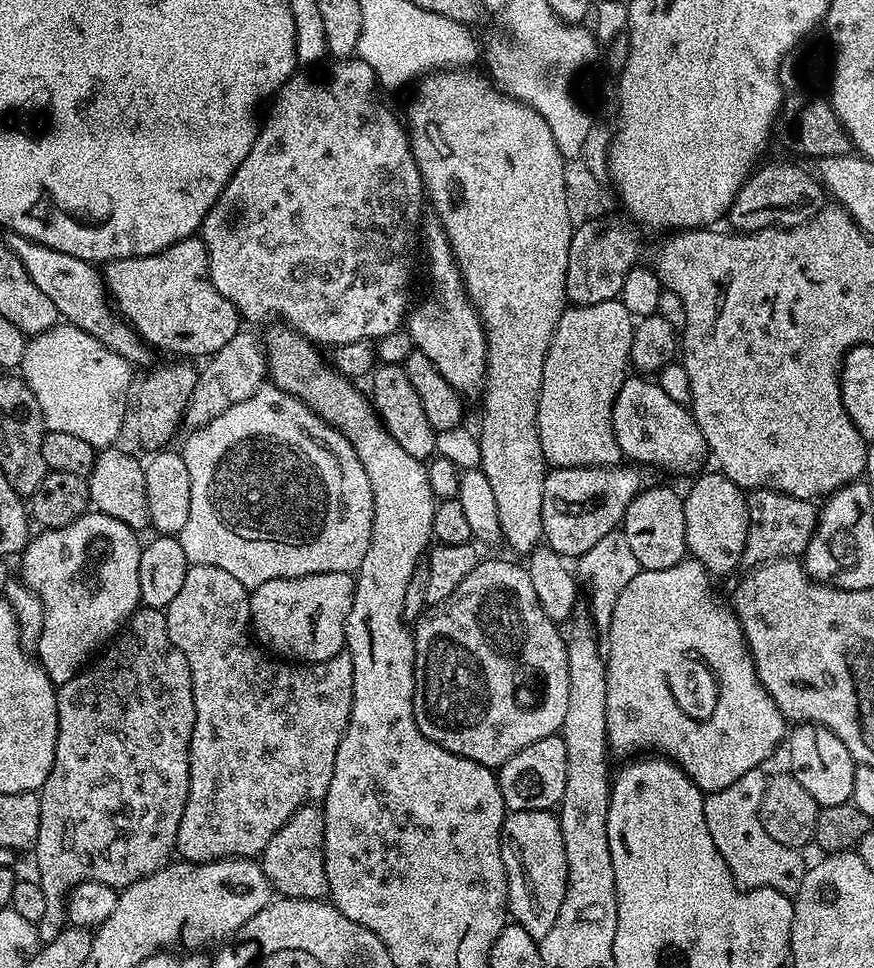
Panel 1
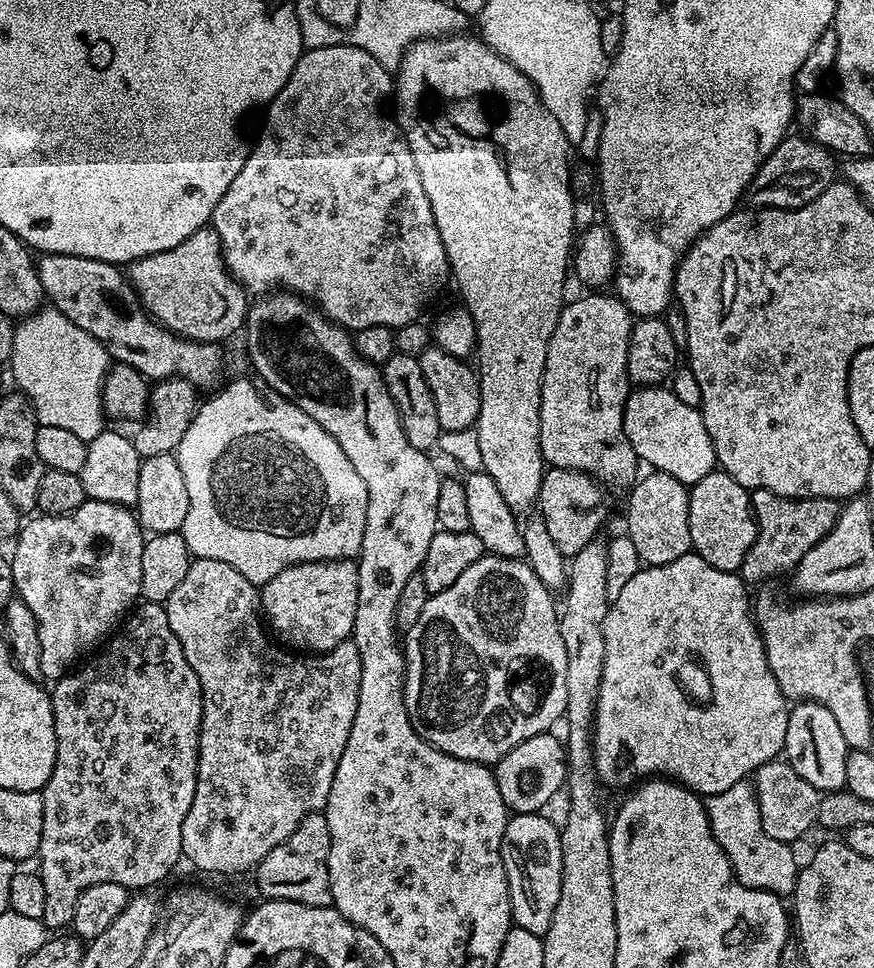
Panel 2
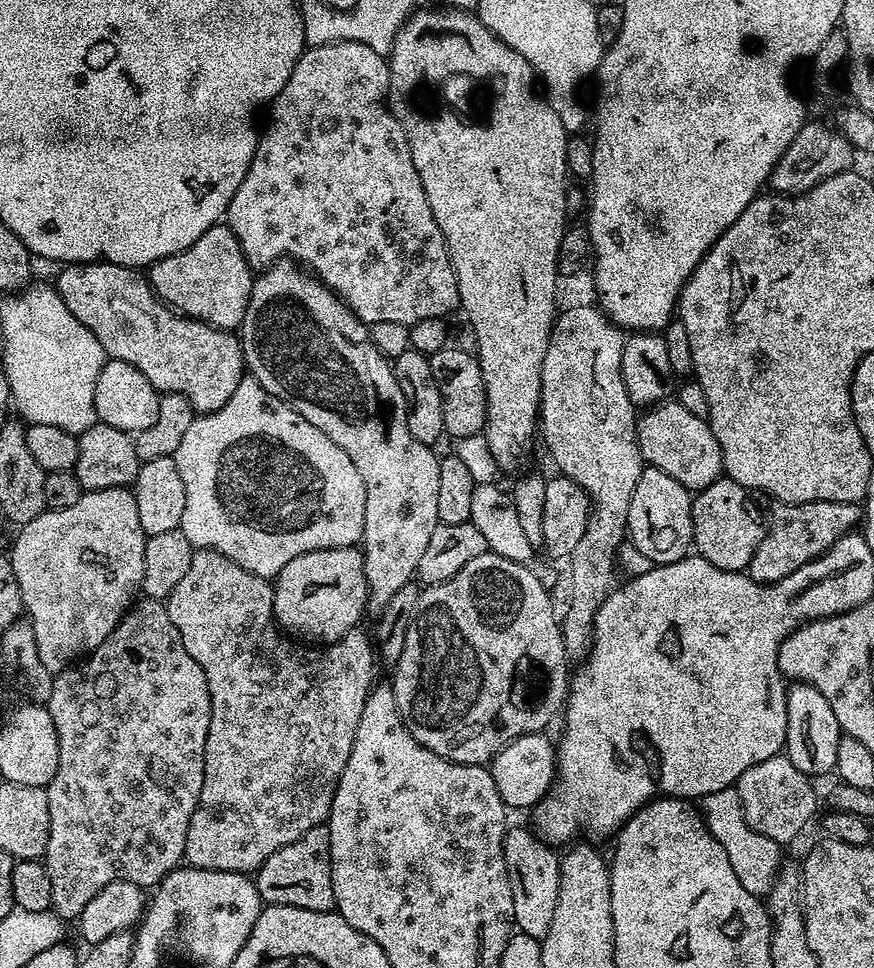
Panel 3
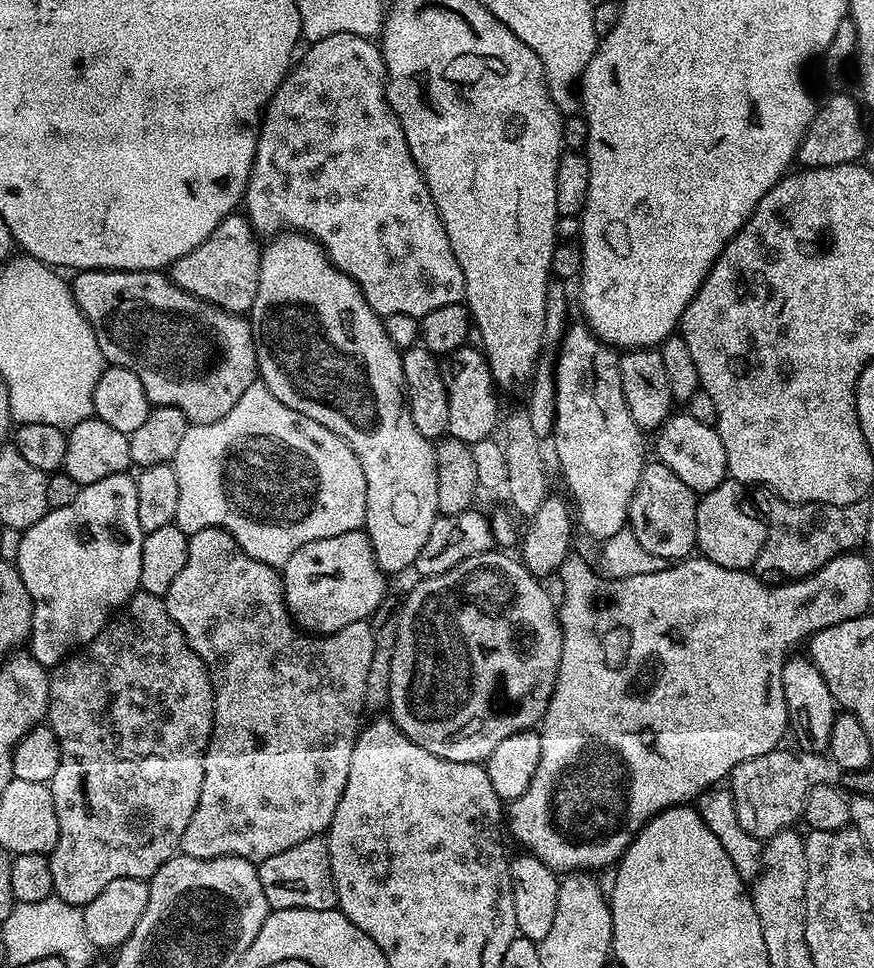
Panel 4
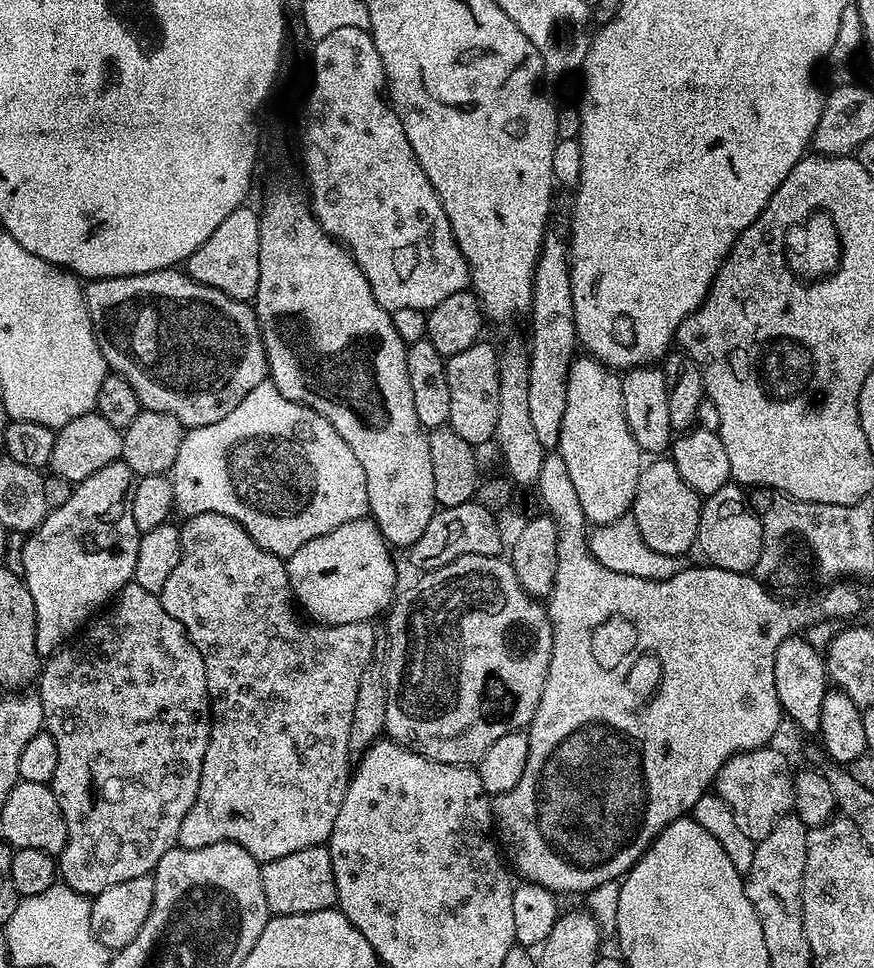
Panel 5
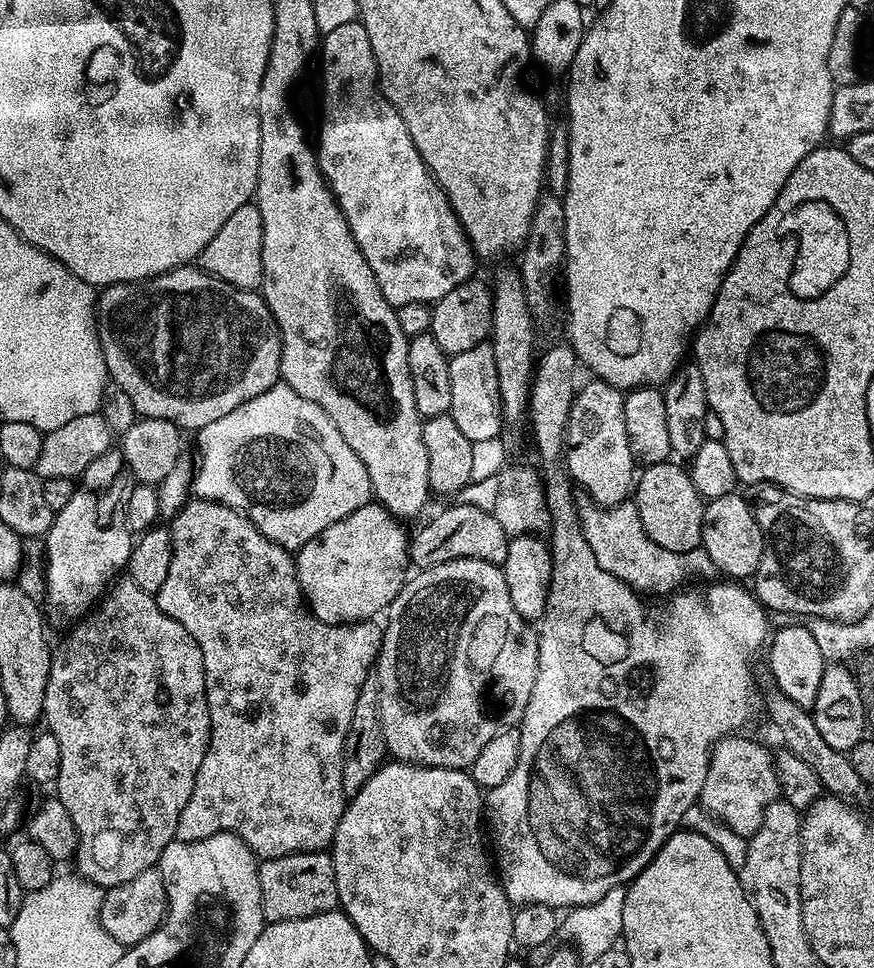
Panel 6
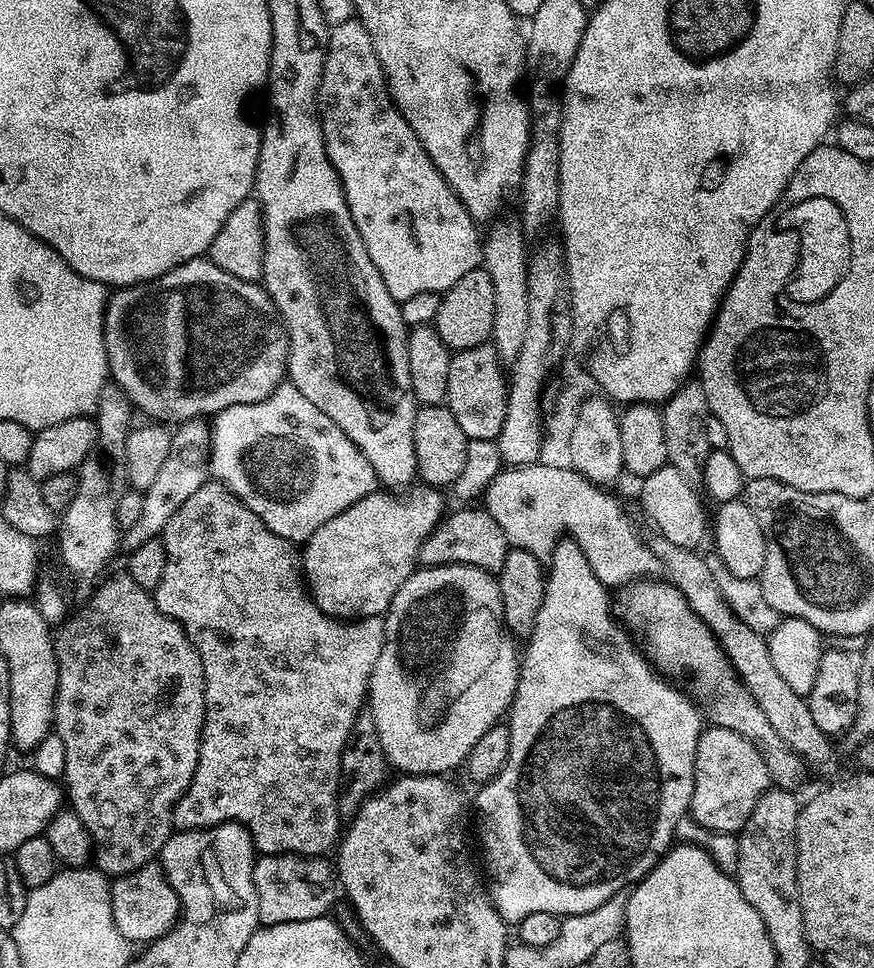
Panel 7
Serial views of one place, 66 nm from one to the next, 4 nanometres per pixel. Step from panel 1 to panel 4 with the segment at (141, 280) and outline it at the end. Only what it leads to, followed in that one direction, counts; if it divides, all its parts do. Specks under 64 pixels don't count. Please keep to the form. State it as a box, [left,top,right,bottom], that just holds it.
[170,214,261,314]

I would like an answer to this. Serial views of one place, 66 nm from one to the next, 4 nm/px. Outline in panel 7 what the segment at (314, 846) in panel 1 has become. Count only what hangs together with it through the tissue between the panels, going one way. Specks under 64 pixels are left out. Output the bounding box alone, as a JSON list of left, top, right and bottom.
[252,855,338,925]

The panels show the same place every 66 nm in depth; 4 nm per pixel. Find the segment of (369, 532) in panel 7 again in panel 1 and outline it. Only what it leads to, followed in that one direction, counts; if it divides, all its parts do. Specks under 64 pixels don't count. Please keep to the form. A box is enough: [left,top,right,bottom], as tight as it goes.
[250,572,356,664]

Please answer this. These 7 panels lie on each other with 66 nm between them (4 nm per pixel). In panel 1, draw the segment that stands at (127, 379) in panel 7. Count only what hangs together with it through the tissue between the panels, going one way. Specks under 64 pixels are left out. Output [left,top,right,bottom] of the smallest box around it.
[7,235,153,366]

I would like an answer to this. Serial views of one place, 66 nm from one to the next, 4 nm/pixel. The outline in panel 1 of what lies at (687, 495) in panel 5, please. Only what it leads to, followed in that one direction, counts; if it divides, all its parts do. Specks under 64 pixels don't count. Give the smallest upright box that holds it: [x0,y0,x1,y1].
[622,487,688,570]

